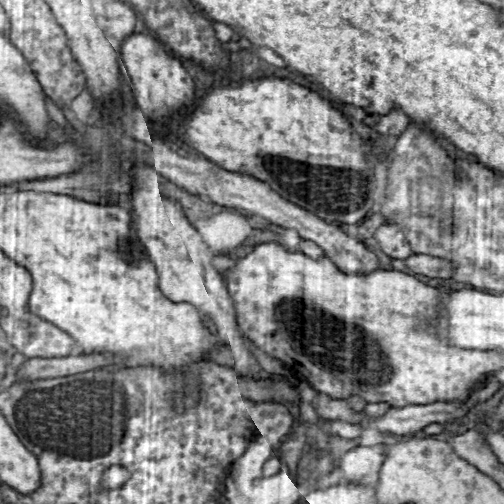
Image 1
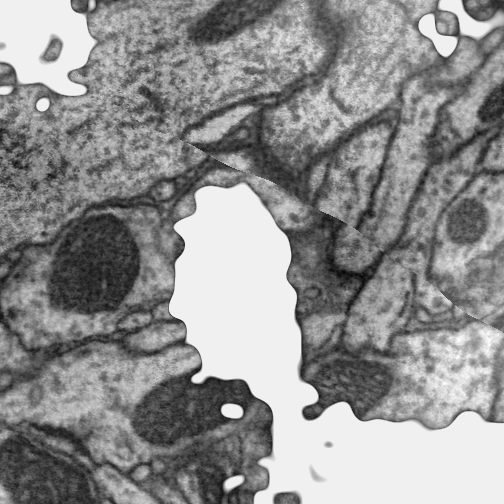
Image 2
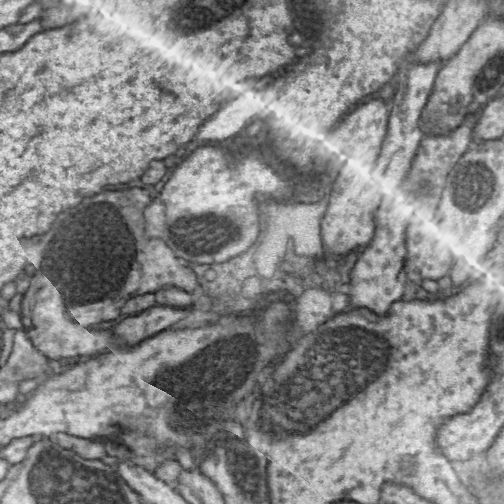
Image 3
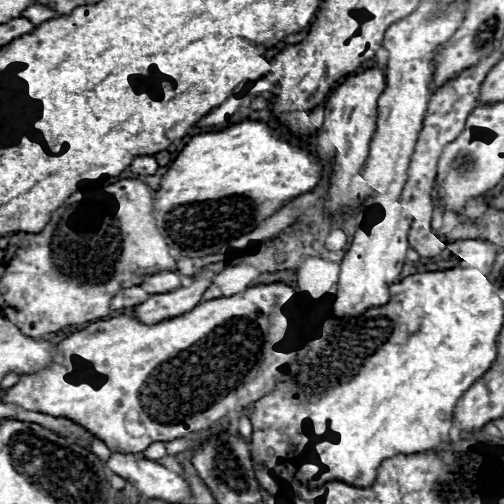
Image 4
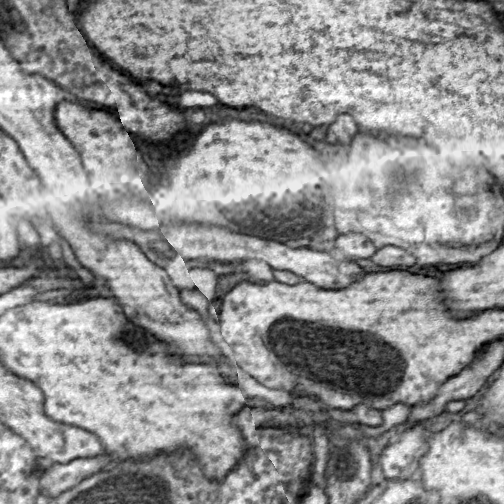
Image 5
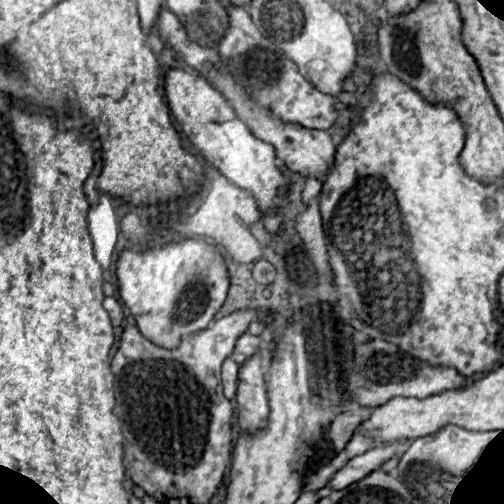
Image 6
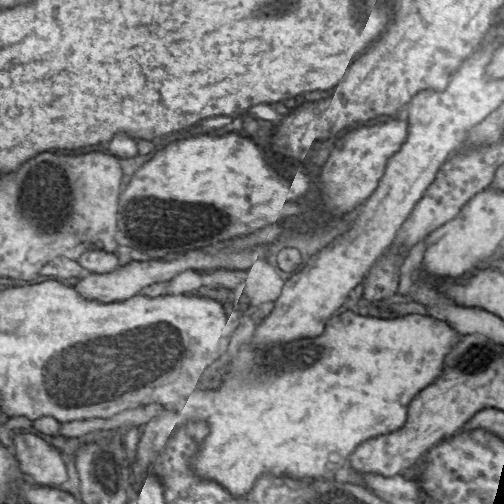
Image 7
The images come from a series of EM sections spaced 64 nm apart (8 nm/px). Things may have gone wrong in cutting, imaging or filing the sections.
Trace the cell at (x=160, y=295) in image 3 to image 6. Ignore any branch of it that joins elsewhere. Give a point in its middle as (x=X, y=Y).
(x=247, y=344)

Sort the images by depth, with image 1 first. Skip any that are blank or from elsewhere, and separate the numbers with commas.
1, 5, 7, 4, 2, 3, 6

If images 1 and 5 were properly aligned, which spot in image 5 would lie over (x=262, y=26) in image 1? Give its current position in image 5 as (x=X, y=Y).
(x=187, y=74)

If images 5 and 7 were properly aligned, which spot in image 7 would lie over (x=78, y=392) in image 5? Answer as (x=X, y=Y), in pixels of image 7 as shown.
(x=373, y=403)

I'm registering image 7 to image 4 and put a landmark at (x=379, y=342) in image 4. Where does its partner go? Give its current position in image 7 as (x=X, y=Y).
(x=298, y=370)

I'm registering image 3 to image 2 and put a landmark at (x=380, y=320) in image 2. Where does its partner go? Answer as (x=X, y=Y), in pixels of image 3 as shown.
(x=379, y=287)

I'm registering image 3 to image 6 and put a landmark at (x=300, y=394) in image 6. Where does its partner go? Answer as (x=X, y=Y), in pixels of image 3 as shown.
(x=157, y=374)

